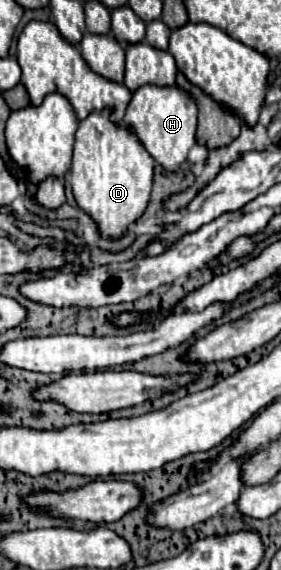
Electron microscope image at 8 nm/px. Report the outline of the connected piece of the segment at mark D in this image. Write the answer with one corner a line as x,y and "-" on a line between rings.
112,108
94,110
88,118
78,122
70,170
70,184
76,202
98,222
102,238
122,236
126,226
146,210
154,172
154,158
134,130
130,126
112,122
110,114

